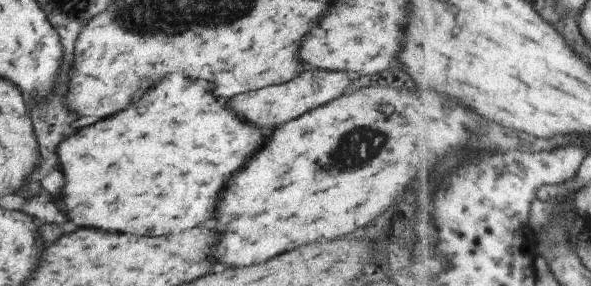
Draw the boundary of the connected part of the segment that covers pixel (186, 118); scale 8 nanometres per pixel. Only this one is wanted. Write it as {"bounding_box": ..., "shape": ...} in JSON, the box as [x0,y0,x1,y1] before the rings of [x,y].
{"bounding_box":[59,74,263,236],"shape":[[[171,74],[169,78],[165,78],[165,82],[157,82],[157,86],[153,86],[153,90],[149,90],[149,94],[143,94],[133,106],[125,108],[121,114],[109,116],[109,118],[101,120],[101,124],[97,122],[89,128],[83,128],[75,136],[67,138],[67,142],[63,140],[59,144],[59,160],[61,160],[63,176],[67,180],[65,188],[63,188],[61,206],[67,212],[67,216],[71,220],[75,220],[77,224],[101,228],[107,232],[131,232],[131,234],[139,234],[139,236],[155,236],[155,234],[159,236],[159,234],[171,234],[173,226],[175,226],[175,230],[185,232],[185,230],[191,230],[191,228],[195,228],[195,226],[199,226],[205,220],[215,216],[215,206],[219,202],[219,194],[223,192],[227,180],[233,174],[237,174],[247,164],[247,160],[251,160],[259,152],[261,146],[263,146],[261,128],[251,124],[251,122],[243,122],[233,110],[229,112],[229,108],[213,96],[213,86],[209,82],[185,78],[181,74]]]}

